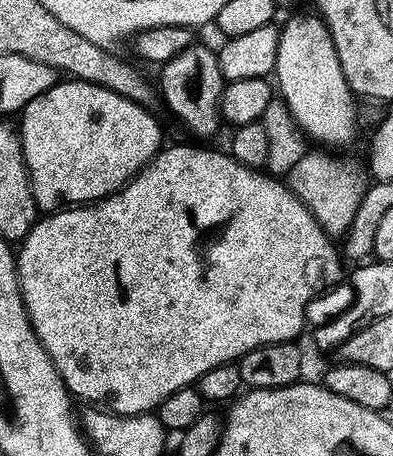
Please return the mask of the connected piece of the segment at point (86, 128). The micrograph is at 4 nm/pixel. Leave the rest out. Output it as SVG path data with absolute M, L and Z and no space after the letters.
M77 79L61 80L36 99L32 99L21 110L20 134L39 210L57 210L61 197L66 203L89 203L101 201L118 189L123 189L127 181L132 180L163 148L162 129L150 112L149 108L136 104L118 92Z

